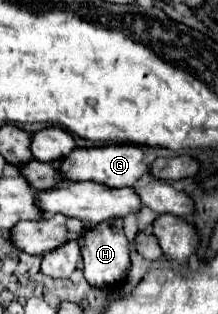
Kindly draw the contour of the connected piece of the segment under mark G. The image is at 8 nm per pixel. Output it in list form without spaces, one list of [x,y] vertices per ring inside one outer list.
[[[103,145],[103,147],[95,147],[95,149],[77,147],[67,159],[61,159],[61,171],[71,181],[95,181],[95,183],[103,183],[109,187],[133,187],[139,179],[147,177],[147,165],[143,165],[141,159],[143,159],[143,151],[135,145]]]

